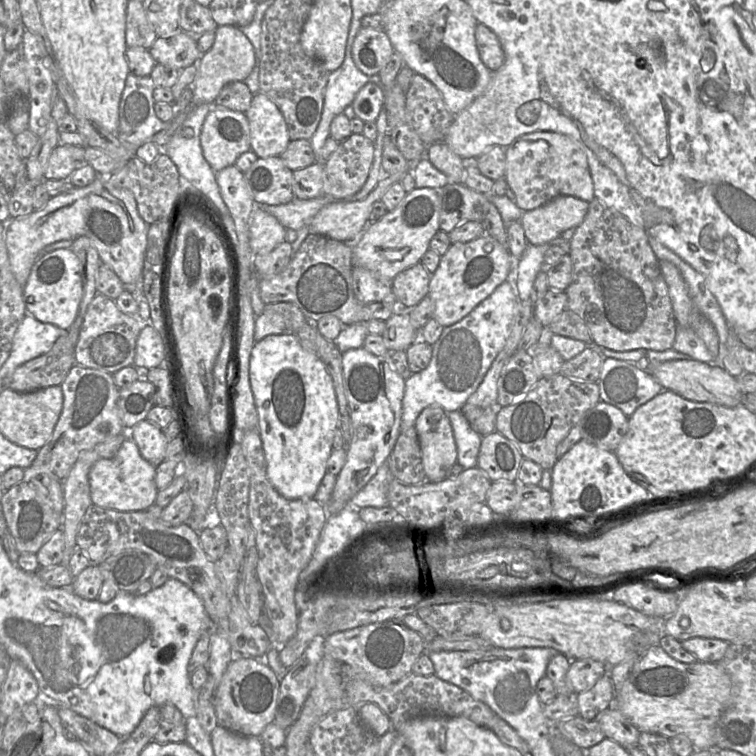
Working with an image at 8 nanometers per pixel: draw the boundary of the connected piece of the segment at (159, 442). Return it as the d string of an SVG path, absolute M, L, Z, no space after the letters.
M147 419L138 422L130 430L128 436L131 437L141 456L156 468L165 460L165 452L168 444L162 429Z

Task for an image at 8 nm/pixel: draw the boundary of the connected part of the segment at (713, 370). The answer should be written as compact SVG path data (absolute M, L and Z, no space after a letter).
M687 359L652 363L648 366L647 371L664 389L673 391L690 401L709 402L726 407L736 407L745 402L738 379L730 375L724 367Z

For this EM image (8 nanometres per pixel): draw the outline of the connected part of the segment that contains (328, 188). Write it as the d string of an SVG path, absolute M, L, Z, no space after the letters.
M352 133L324 161L323 195L349 199L364 186L374 159L374 142Z

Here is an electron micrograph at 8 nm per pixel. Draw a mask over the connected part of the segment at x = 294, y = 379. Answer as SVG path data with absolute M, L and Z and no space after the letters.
M295 333L268 335L255 342L252 348L249 378L270 483L288 500L314 498L327 472L340 417L333 380L324 362L317 354L305 350Z

